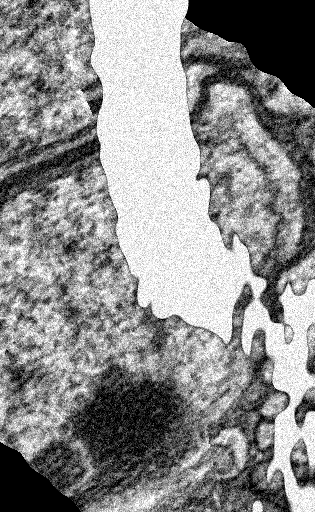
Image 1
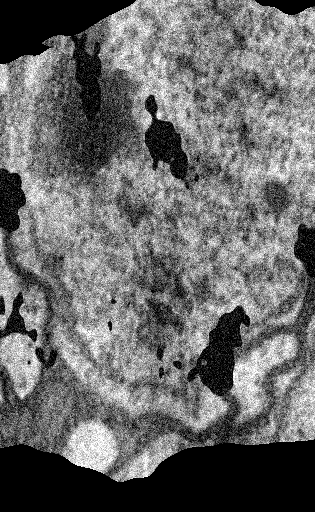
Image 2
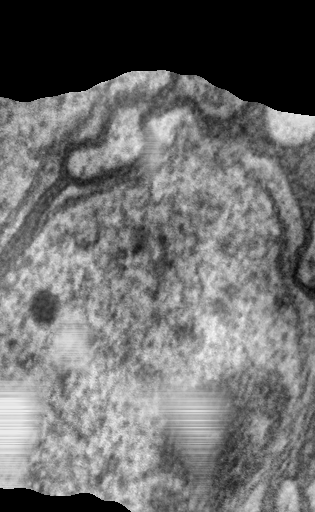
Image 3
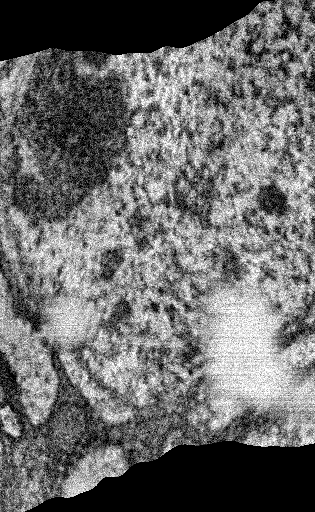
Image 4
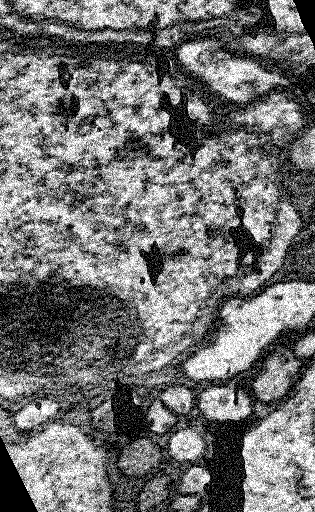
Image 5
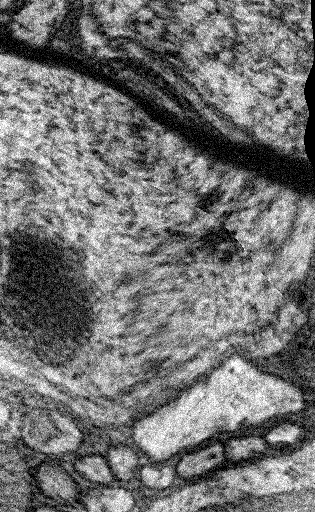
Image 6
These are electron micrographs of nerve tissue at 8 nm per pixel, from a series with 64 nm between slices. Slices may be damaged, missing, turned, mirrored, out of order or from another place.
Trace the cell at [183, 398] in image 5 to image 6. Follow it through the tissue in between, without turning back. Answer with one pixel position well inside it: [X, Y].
[125, 464]

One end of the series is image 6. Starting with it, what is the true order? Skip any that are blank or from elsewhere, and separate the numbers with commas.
6, 1, 2, 3, 4, 5

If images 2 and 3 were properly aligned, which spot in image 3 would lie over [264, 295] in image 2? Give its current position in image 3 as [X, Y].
[86, 219]

